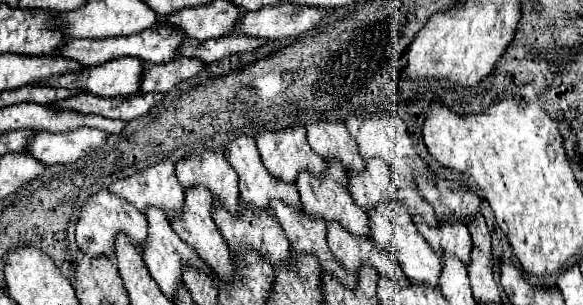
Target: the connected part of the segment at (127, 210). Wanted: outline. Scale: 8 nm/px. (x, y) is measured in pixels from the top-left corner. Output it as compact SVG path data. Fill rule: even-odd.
M103 188L95 196L91 196L91 200L81 210L81 218L77 222L77 244L87 256L115 258L115 238L119 234L125 234L131 244L135 244L135 248L143 248L149 236L147 218L133 204L127 204L127 200L119 200L119 196L113 196L107 188Z

